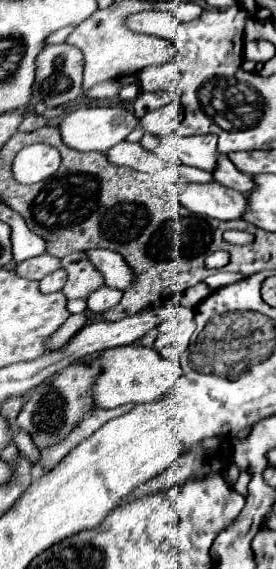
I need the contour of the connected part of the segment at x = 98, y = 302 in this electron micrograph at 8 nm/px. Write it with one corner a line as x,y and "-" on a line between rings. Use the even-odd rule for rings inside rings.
101,286
101,288
97,288
95,292
91,292
91,296
87,298
87,304
89,304
89,308
91,308
91,312
97,312
97,314
101,314
101,312
105,312
107,308
113,308
119,300
121,300
121,290
117,290
117,288
109,288
109,286

